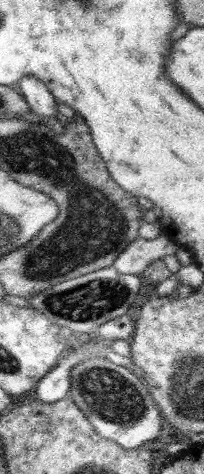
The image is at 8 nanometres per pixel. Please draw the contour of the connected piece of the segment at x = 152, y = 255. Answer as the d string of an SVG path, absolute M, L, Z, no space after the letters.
M164 234L152 240L138 236L114 259L112 267L122 274L141 276L150 263L166 255L176 254L177 248L178 245Z

